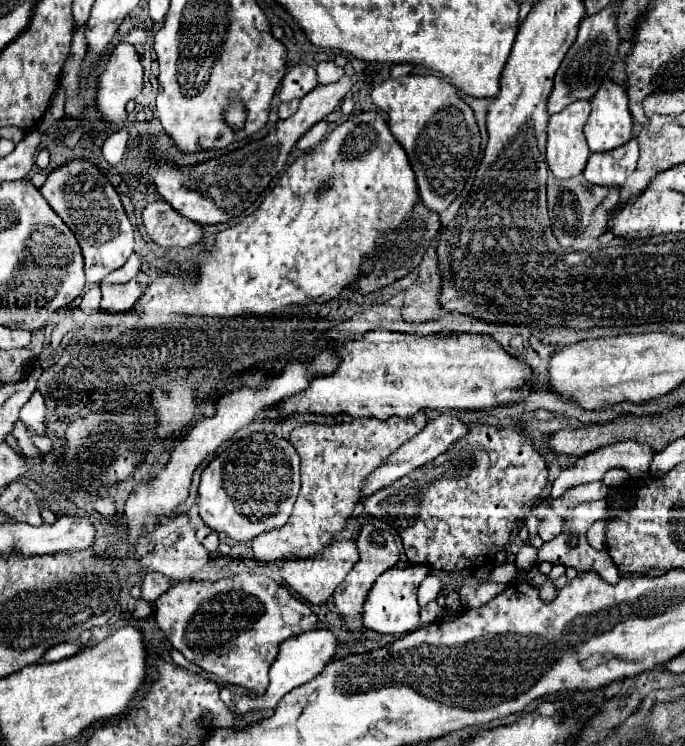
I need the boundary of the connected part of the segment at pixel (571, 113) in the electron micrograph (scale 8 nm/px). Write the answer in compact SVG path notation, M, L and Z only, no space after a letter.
M576 100L572 102L570 106L566 106L562 112L550 116L550 122L548 122L548 150L546 150L546 162L548 162L548 168L550 172L556 176L556 178L570 178L570 176L576 176L582 172L582 168L586 166L586 160L590 156L590 150L588 150L588 144L586 144L586 138L582 134L582 128L588 120L588 114L590 114L590 102L586 100Z

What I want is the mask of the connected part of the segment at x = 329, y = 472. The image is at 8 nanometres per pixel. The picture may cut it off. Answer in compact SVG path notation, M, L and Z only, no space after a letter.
M418 412L410 418L398 418L392 416L388 420L376 420L376 418L356 418L350 424L334 424L334 426L324 426L324 424L302 424L290 434L290 444L296 448L302 464L302 488L298 492L294 512L290 520L276 530L270 530L266 534L260 534L252 540L252 550L254 556L262 564L278 564L286 558L306 558L306 556L316 556L326 548L332 538L344 528L352 508L358 504L358 492L366 480L366 476L390 456L390 452L396 452L410 436L416 436L424 426L428 418L424 412Z

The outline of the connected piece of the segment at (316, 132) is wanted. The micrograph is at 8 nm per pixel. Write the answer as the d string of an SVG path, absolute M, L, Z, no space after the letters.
M326 120L316 122L316 124L296 142L296 148L300 148L300 150L310 150L310 148L314 148L318 142L322 142L322 138L324 138L326 132L328 132L328 128L330 128L330 124L328 124Z

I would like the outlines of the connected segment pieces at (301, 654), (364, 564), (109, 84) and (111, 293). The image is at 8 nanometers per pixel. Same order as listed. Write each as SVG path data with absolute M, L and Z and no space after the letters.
M310 630L302 636L294 636L294 640L288 640L278 654L278 660L274 660L270 668L270 686L264 696L238 696L234 700L234 712L236 714L248 714L254 710L274 710L276 704L282 700L284 694L294 690L300 684L310 682L314 676L318 676L328 662L334 660L338 650L338 640L330 630Z
M364 522L364 526L358 532L356 544L358 544L360 560L356 562L356 566L350 570L350 574L342 580L342 584L336 588L336 592L332 596L340 616L348 622L348 630L352 630L352 632L362 628L362 622L360 622L360 618L362 618L362 604L364 604L364 598L366 598L368 590L372 588L374 580L378 578L378 574L386 572L388 568L392 568L398 562L398 548L394 544L394 536L388 530L376 528L372 522Z
M122 42L116 48L112 48L112 54L108 54L108 58L104 62L102 78L98 82L98 110L102 112L106 122L116 124L116 126L126 122L126 118L128 118L126 104L140 94L142 82L144 82L142 80L142 64L140 64L140 54L136 52L136 48L128 42Z
M130 280L126 284L102 284L100 288L102 288L100 312L108 314L130 312L144 294L144 288L136 280Z

